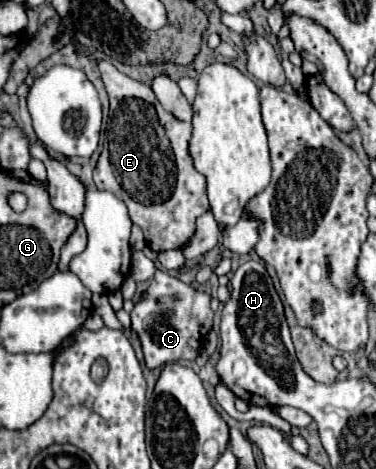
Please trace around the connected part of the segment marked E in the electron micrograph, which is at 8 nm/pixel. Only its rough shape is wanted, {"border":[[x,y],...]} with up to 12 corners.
{"border":[[97,60],[111,124],[93,170],[153,252],[209,210],[191,124]]}

